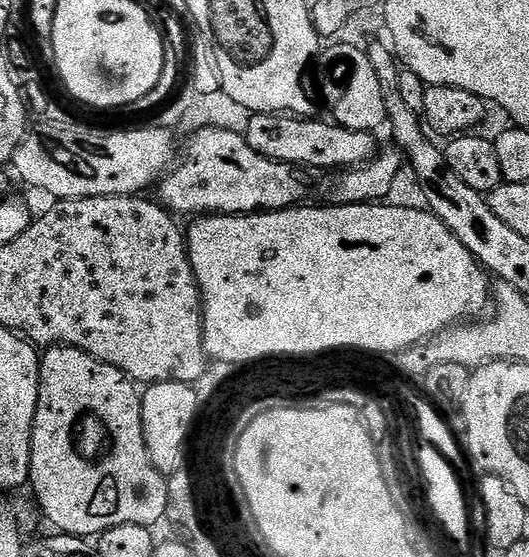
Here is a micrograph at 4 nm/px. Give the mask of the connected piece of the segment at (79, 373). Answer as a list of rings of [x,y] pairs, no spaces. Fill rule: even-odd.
[[[49,346],[42,351],[39,360],[39,399],[35,423],[31,433],[31,481],[29,490],[35,493],[43,514],[56,527],[58,533],[68,536],[90,539],[92,536],[104,534],[109,528],[117,528],[121,524],[137,524],[154,527],[154,522],[163,522],[167,517],[167,483],[168,479],[149,460],[149,448],[145,448],[145,432],[143,431],[143,399],[140,387],[135,379],[130,378],[121,368],[113,364],[105,364],[85,352],[72,346]]]

